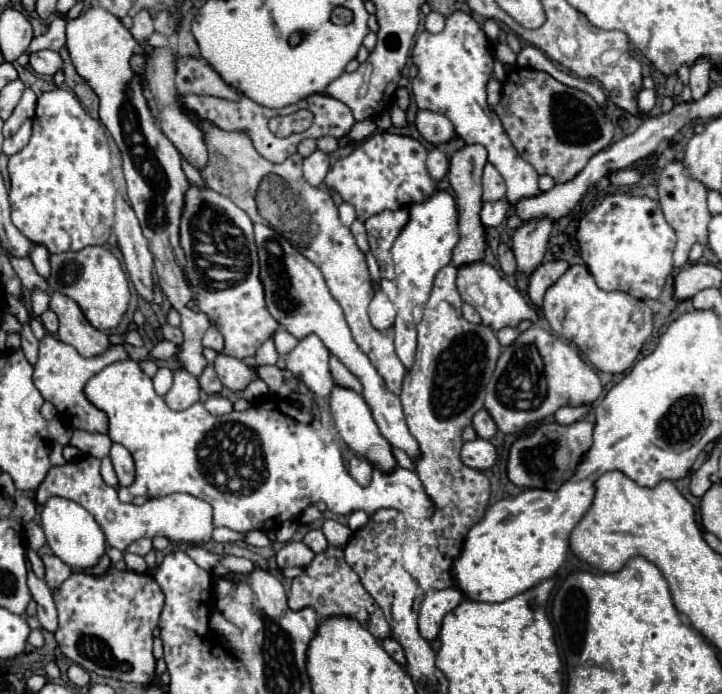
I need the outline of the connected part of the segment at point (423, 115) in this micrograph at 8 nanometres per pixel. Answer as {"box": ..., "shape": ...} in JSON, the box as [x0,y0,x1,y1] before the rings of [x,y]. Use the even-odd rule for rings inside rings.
{"box":[415,111,455,145],"shape":[[[419,111],[415,125],[423,135],[423,139],[427,139],[433,145],[447,143],[455,137],[453,123],[445,115],[439,115],[435,111]]]}

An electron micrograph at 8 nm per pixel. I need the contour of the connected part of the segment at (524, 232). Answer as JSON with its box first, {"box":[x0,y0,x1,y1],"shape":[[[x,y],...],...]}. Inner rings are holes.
{"box":[513,219,553,275],"shape":[[[531,219],[515,231],[513,253],[517,259],[519,273],[529,275],[541,265],[551,229],[553,229],[553,223],[549,219]]]}

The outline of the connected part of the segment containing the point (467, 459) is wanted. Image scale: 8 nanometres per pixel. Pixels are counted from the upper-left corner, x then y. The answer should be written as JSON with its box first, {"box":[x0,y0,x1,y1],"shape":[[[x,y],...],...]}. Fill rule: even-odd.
{"box":[461,439,497,471],"shape":[[[473,439],[473,441],[467,441],[461,449],[461,461],[467,465],[467,467],[473,467],[473,469],[479,469],[479,471],[485,471],[485,469],[491,469],[497,461],[497,449],[487,441],[487,439]]]}

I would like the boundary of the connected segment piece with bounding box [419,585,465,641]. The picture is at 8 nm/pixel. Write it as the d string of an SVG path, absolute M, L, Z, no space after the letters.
M449 587L441 591L431 591L421 603L419 611L419 633L427 639L433 641L439 635L441 621L443 617L453 611L461 601L463 601L463 591L459 587Z

